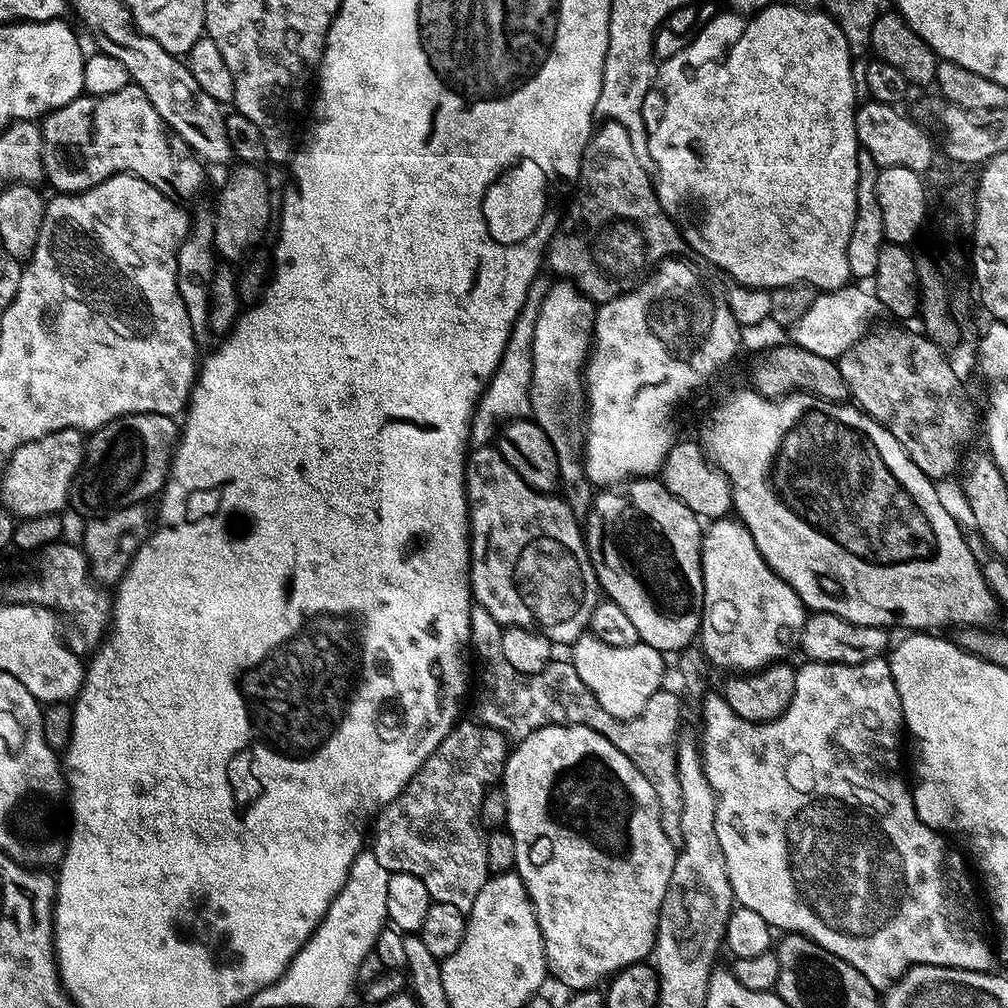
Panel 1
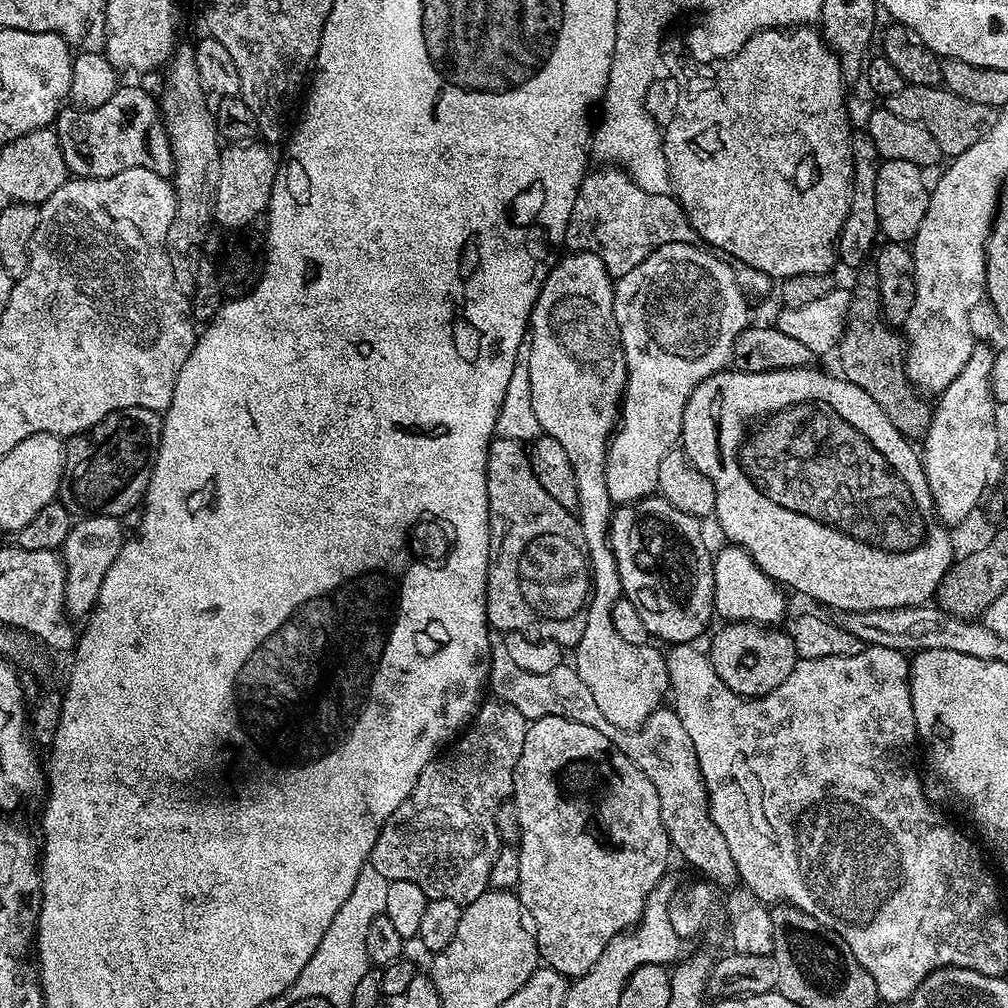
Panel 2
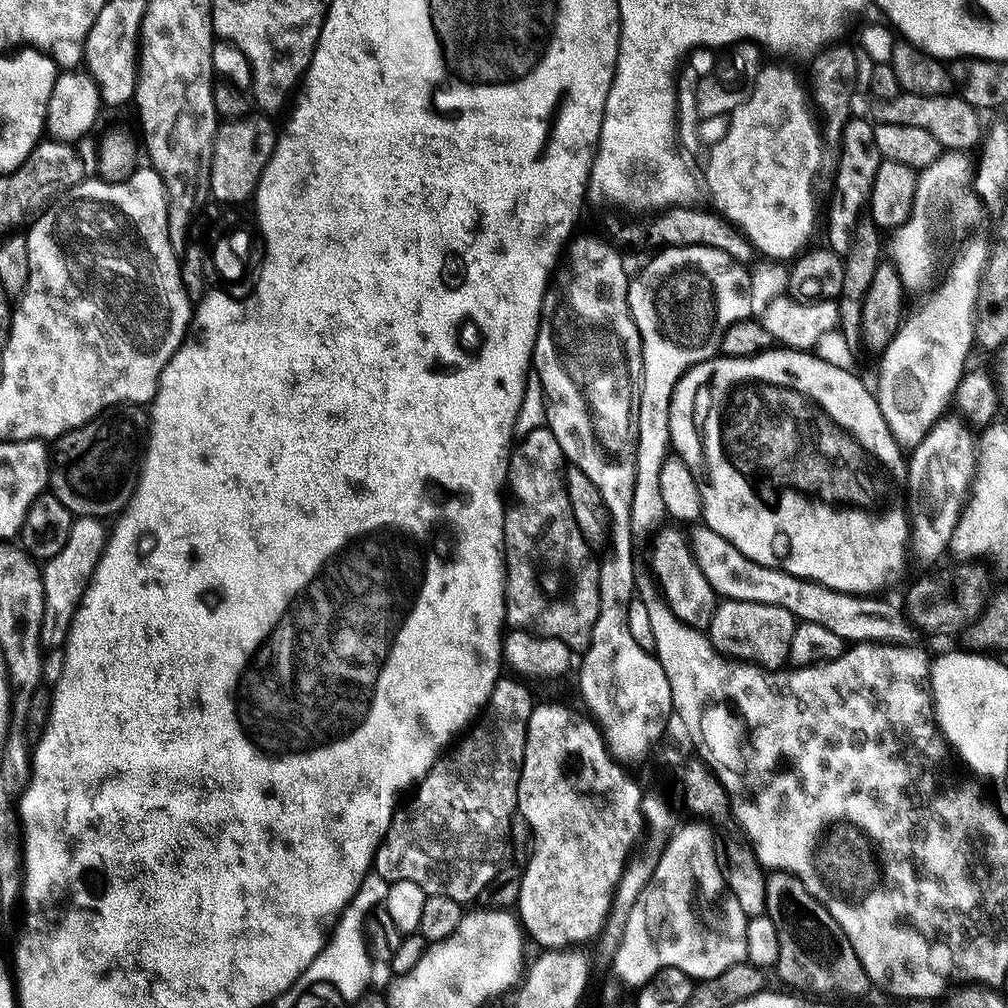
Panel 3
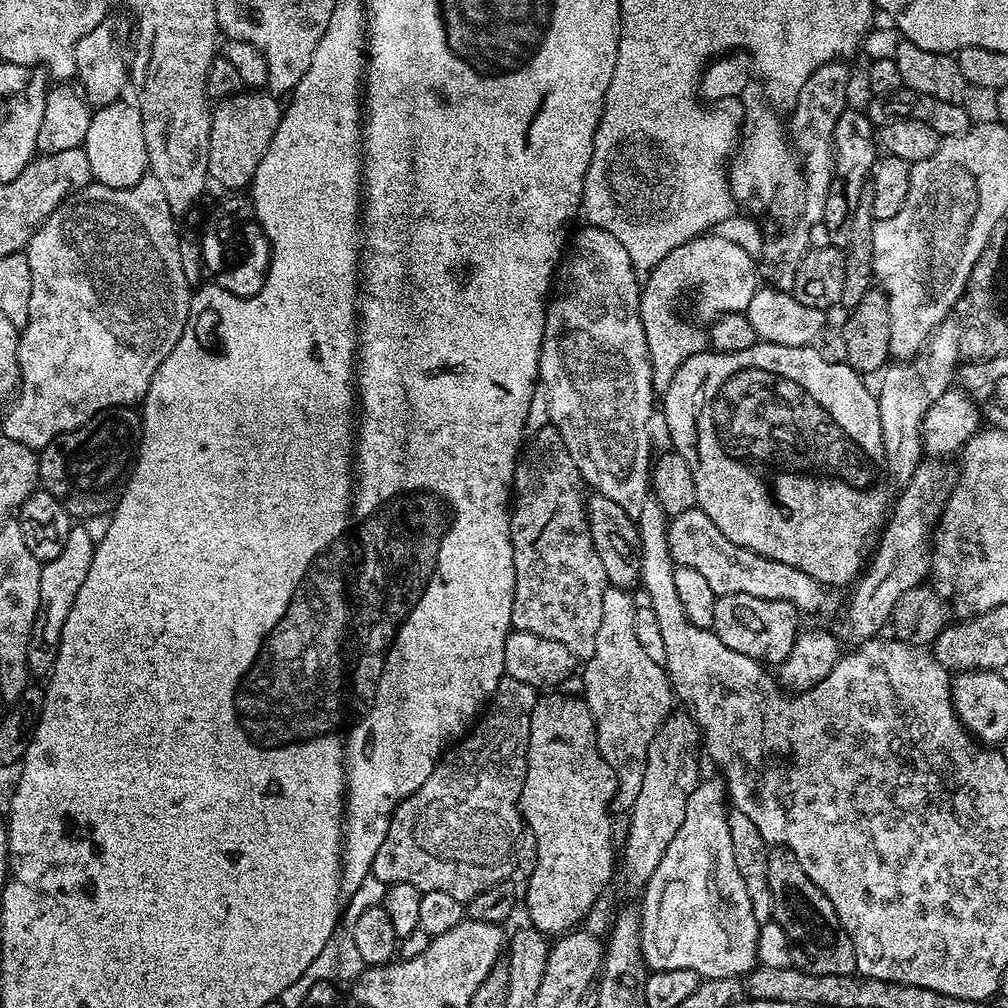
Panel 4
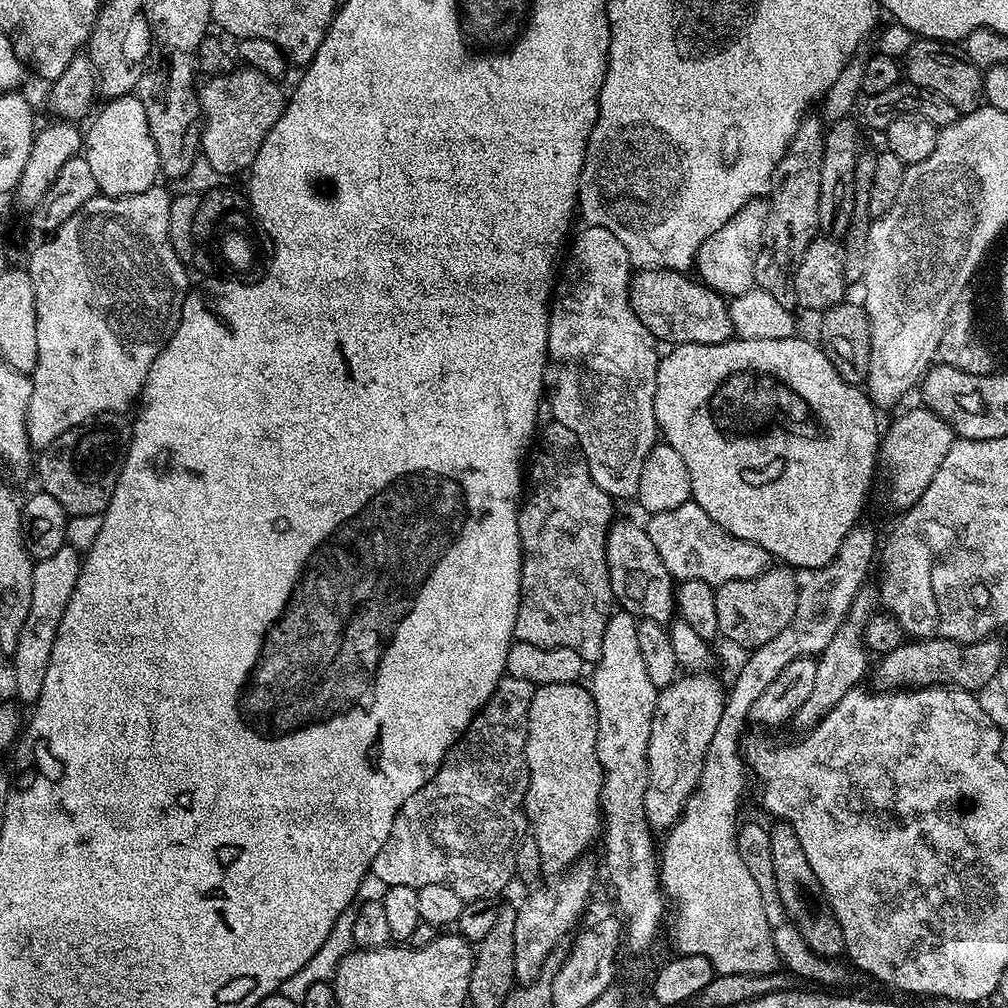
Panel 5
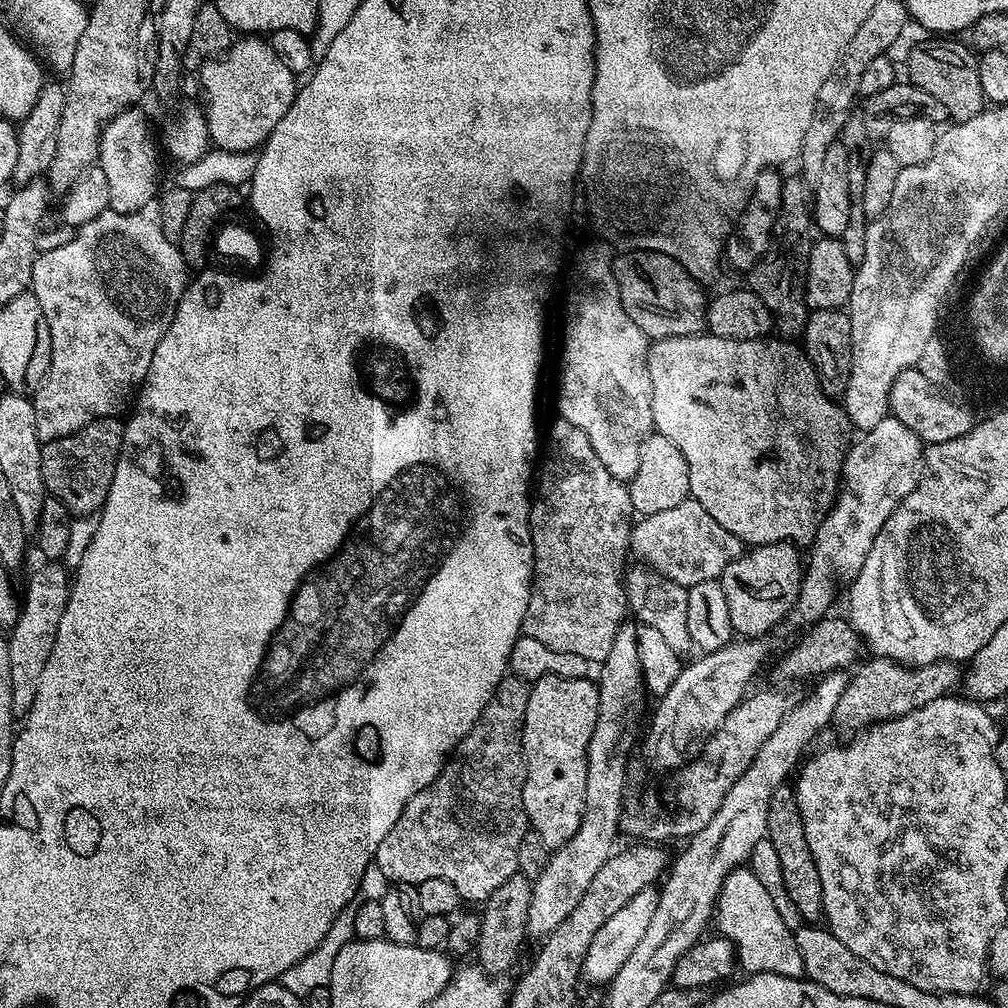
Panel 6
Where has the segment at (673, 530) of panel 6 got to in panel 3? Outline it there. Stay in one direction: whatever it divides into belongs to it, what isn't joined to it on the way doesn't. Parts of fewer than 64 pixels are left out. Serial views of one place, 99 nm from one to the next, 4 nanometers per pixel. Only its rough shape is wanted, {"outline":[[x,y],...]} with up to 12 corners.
{"outline":[[707,526],[692,557],[717,597],[782,606],[852,644],[916,644],[907,611],[762,566]]}

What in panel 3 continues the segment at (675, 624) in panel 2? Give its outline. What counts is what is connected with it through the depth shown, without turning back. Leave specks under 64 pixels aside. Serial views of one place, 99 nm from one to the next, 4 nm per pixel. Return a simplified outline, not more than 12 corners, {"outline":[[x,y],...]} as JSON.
{"outline":[[661,527],[652,572],[681,622],[707,629],[718,603],[685,533]]}

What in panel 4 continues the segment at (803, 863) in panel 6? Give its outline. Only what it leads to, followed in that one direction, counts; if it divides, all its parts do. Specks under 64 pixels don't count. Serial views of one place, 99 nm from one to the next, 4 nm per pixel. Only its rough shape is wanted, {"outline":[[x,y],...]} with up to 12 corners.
{"outline":[[768,853],[772,918],[814,974],[856,972],[850,934],[794,854]]}

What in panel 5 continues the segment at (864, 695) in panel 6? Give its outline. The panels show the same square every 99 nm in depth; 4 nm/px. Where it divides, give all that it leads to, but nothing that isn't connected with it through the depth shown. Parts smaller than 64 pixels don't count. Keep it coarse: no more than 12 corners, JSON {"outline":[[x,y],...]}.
{"outline":[[1000,638],[905,642],[879,657],[881,689],[976,694],[1006,659]]}

